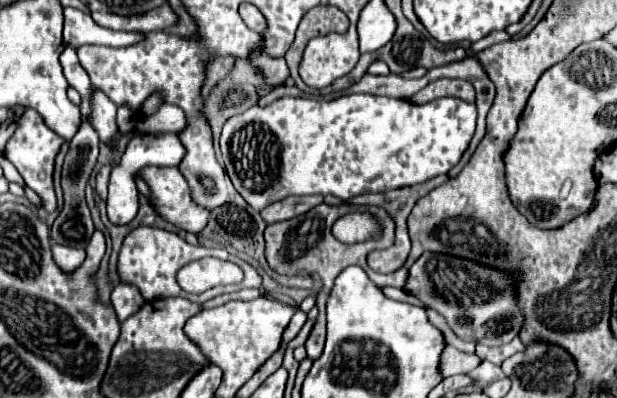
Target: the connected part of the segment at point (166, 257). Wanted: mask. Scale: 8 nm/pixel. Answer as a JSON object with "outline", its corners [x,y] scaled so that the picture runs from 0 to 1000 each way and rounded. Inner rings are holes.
{"outline":[[[224,568],[220,578],[214,578],[204,598],[201,598],[201,613],[198,613],[198,628],[194,628],[194,648],[191,648],[191,678],[194,678],[194,693],[201,698],[201,709],[207,714],[217,714],[220,724],[227,724],[233,754],[253,754],[253,749],[269,749],[269,744],[295,744],[295,749],[305,749],[311,759],[334,759],[353,739],[363,739],[363,734],[382,734],[382,729],[392,729],[392,724],[421,724],[425,719],[425,693],[415,683],[412,668],[405,668],[402,658],[389,653],[386,643],[376,643],[370,638],[363,623],[331,623],[331,618],[308,618],[305,608],[298,608],[288,588],[279,588],[272,578],[263,578],[263,573],[250,573],[250,568]],[[331,643],[350,643],[357,653],[373,653],[373,658],[382,658],[392,678],[395,678],[395,704],[392,714],[382,714],[382,719],[370,719],[370,724],[344,724],[344,729],[334,729],[331,739],[301,739],[288,709],[285,709],[285,683],[298,668],[298,663],[308,663],[314,653],[324,653]]]}

